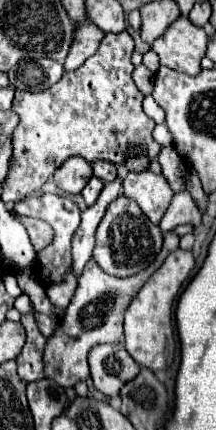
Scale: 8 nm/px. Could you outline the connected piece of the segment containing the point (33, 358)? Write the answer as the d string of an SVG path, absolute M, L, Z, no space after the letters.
M23 315L21 325L27 331L27 341L17 357L17 373L23 381L39 381L45 377L43 373L43 347L45 347L45 337L39 333L33 315Z

